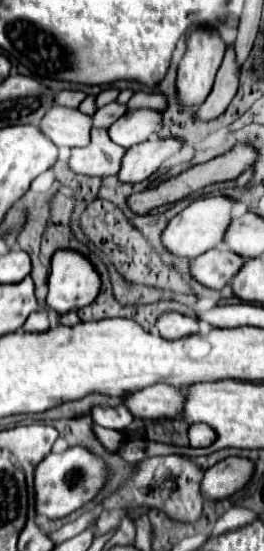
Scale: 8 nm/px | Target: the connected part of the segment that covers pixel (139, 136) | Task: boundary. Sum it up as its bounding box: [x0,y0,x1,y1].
[109,108,163,148]

